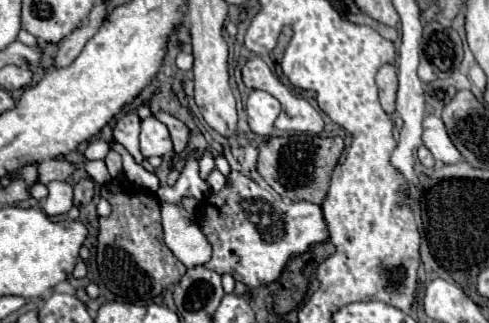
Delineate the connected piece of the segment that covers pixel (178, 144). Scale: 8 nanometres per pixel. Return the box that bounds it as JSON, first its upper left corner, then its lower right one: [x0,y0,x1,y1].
[153,112,191,154]

